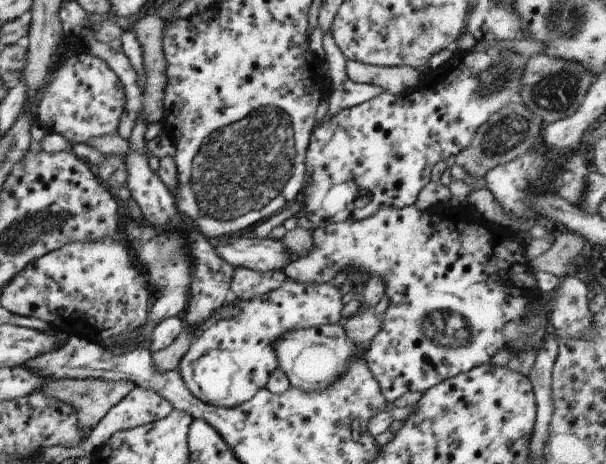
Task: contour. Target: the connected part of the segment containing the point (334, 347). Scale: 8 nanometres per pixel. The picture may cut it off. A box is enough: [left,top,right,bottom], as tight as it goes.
[274,322,366,393]

